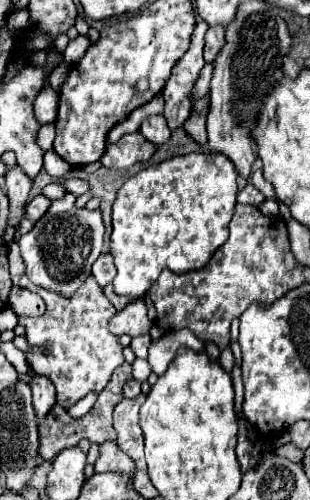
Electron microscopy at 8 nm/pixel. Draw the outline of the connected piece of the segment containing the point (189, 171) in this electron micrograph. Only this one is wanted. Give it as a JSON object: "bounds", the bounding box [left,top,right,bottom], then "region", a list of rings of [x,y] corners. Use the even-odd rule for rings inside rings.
{"bounds":[110,153,238,299],"region":[[[188,153],[182,157],[172,157],[158,165],[150,165],[130,177],[120,187],[112,207],[114,231],[110,253],[114,255],[114,265],[118,267],[118,275],[112,281],[116,295],[126,295],[130,299],[142,297],[158,279],[162,269],[188,273],[204,267],[212,253],[228,239],[228,223],[234,213],[236,193],[238,171],[234,163],[220,153]]]}

